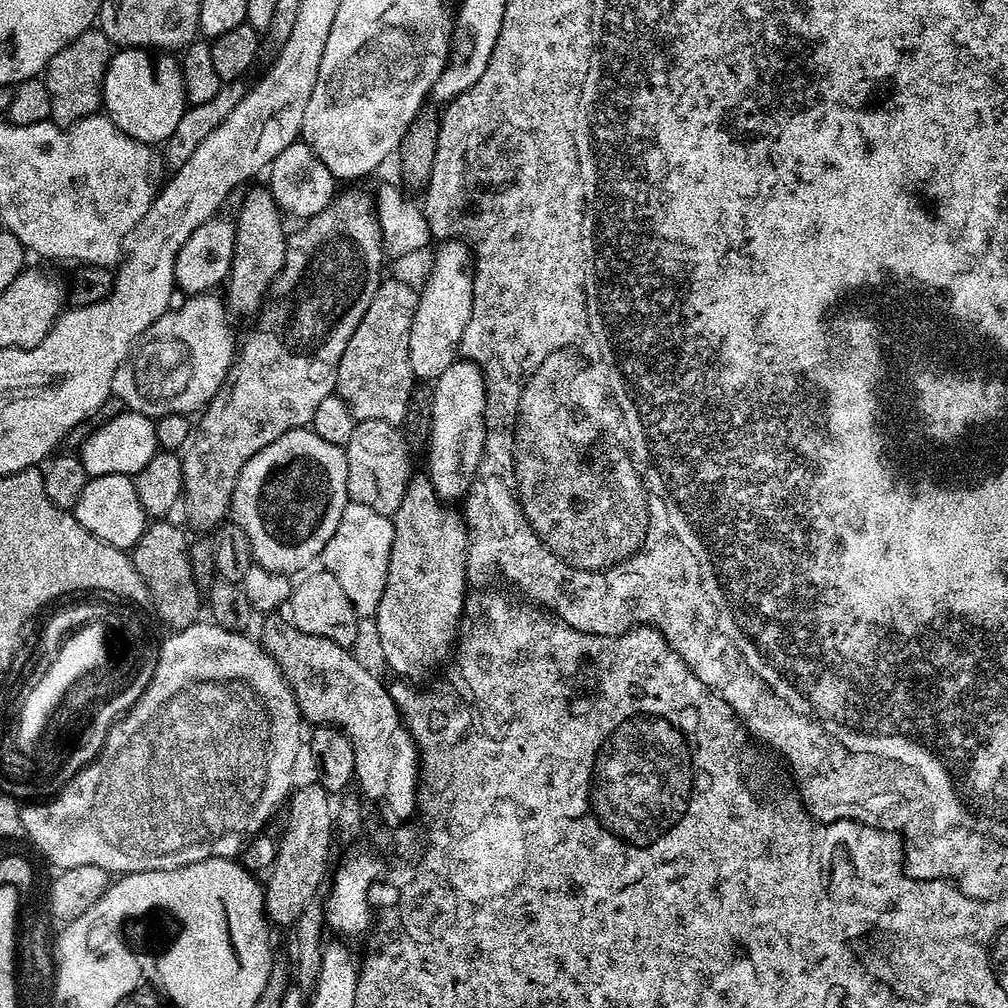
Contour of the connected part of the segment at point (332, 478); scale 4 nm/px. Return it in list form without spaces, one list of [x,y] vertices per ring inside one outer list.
[[[311,427],[295,428],[282,434],[282,438],[274,438],[270,446],[258,450],[258,454],[242,466],[232,494],[230,520],[246,534],[255,563],[271,572],[300,574],[319,561],[326,542],[330,542],[334,530],[338,530],[342,510],[346,510],[349,502],[345,449],[326,442],[326,438],[318,438]]]

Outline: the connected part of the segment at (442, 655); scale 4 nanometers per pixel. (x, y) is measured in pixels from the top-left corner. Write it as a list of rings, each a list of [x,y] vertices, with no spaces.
[[[413,475],[406,486],[406,494],[402,494],[402,503],[391,517],[394,546],[390,550],[386,590],[382,590],[382,602],[378,602],[374,623],[376,636],[380,639],[380,652],[389,670],[396,675],[393,677],[406,682],[424,682],[436,667],[439,669],[449,659],[460,630],[464,598],[470,588],[468,528],[464,524],[463,515],[452,508],[455,507],[440,499],[427,475]]]

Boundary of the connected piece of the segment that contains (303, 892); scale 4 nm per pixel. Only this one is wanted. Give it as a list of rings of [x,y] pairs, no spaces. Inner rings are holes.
[[[319,782],[304,784],[291,793],[286,804],[288,829],[276,846],[274,866],[266,877],[264,912],[273,925],[295,925],[306,906],[317,899],[320,883],[329,875],[328,851],[332,848],[334,833],[334,800]],[[333,800],[333,804],[332,804]],[[268,883],[268,884],[267,884]]]

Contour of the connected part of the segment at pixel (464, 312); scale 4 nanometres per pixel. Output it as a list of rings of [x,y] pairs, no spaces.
[[[445,240],[440,249],[432,256],[432,269],[428,272],[428,281],[424,289],[419,289],[414,310],[414,322],[410,326],[410,370],[413,377],[420,382],[434,382],[458,359],[458,345],[462,338],[462,330],[466,330],[466,322],[470,322],[472,309],[472,274],[474,256],[469,245],[463,240]]]

